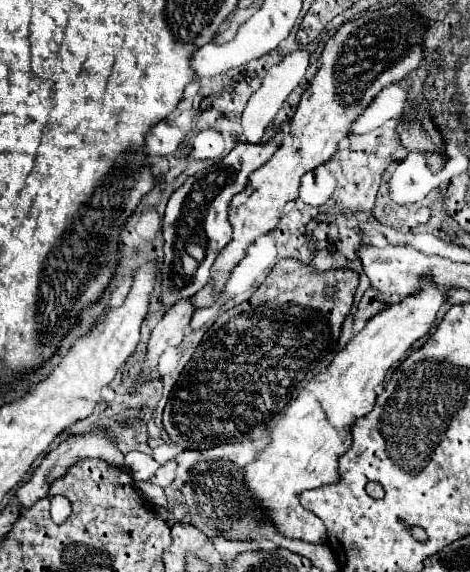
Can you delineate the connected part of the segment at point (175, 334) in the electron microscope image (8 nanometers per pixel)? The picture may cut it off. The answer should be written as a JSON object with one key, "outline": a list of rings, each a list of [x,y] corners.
{"outline":[[[191,297],[179,299],[175,305],[171,305],[171,309],[167,309],[167,313],[161,317],[161,321],[153,327],[151,337],[149,337],[149,345],[147,345],[147,363],[145,363],[147,377],[159,375],[157,373],[159,355],[169,345],[179,345],[183,341],[185,329],[189,327],[195,311],[197,311],[197,307],[193,305]]]}

